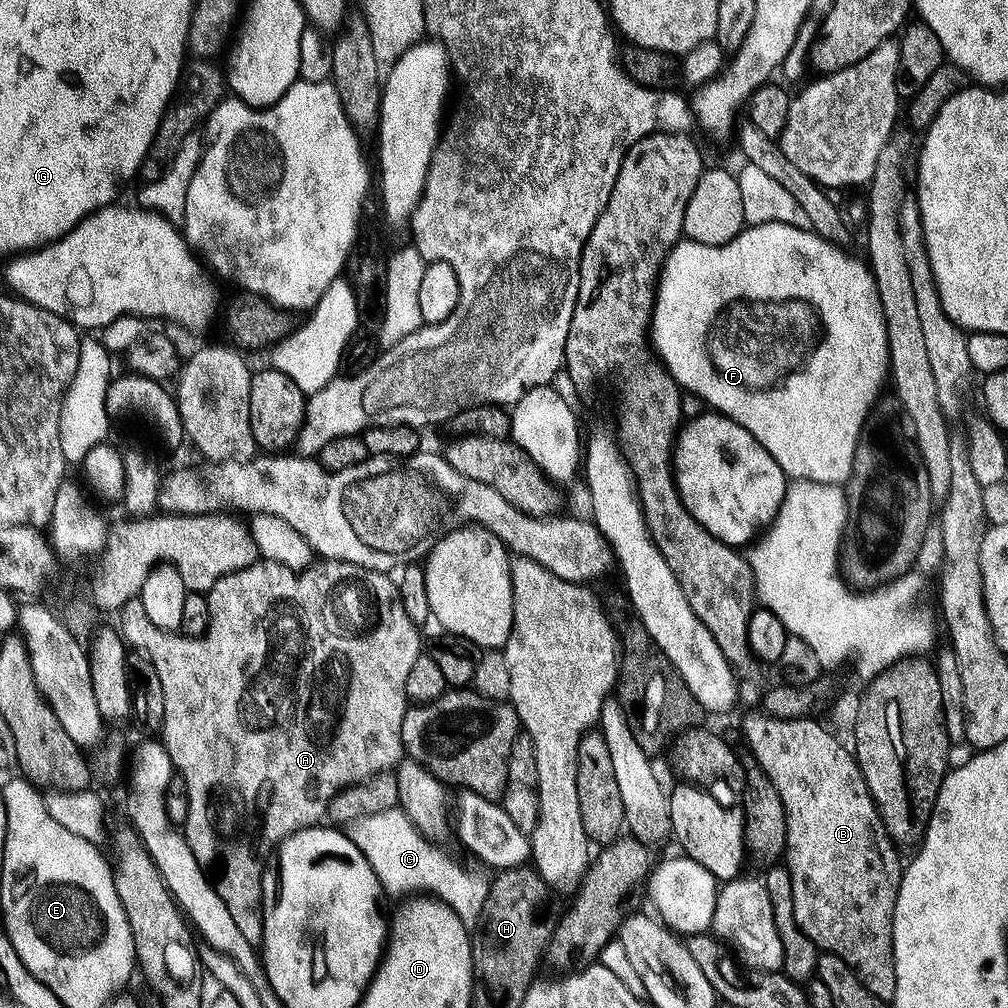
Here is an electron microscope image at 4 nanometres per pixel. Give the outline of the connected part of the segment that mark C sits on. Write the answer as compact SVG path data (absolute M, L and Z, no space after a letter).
M397 806L382 810L382 814L370 814L366 818L351 821L346 834L350 842L362 850L366 862L370 862L374 874L378 874L380 884L389 897L431 894L435 899L449 904L465 925L475 925L486 902L489 881L463 868L450 853L443 852L440 846L425 838L414 822L410 822L403 808Z

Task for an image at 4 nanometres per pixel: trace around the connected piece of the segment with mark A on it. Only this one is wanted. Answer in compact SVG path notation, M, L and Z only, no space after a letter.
M267 558L257 559L255 564L246 566L242 570L234 570L230 574L226 574L222 578L218 578L218 582L214 582L212 589L208 591L208 629L203 636L185 636L177 634L176 632L164 632L158 626L154 626L154 622L150 622L150 618L146 618L146 610L142 610L142 602L135 598L128 600L118 610L120 616L120 624L118 623L118 631L124 638L125 645L133 652L140 652L150 662L153 663L154 668L158 672L159 681L162 682L163 701L165 702L165 717L158 729L158 735L164 739L164 748L168 751L168 760L176 767L178 775L184 779L184 792L188 795L188 813L184 816L184 826L182 824L182 833L186 842L189 843L190 850L194 852L194 857L197 858L201 867L207 873L211 880L213 889L218 892L219 898L225 902L226 907L239 929L239 933L243 935L245 940L252 945L259 945L264 939L264 886L263 878L266 871L264 865L264 856L273 855L274 849L286 839L287 836L292 836L296 832L300 832L303 828L315 828L321 823L320 820L329 811L333 798L343 790L349 788L352 784L361 784L364 780L369 780L371 776L377 776L379 772L386 772L395 769L396 765L400 763L402 757L405 755L406 749L402 742L402 718L404 711L410 706L408 695L406 694L406 678L410 675L410 669L414 666L414 658L418 658L422 654L422 640L420 644L421 629L410 618L410 614L406 614L406 610L402 606L402 598L400 597L400 589L395 579L391 580L391 575L388 572L375 572L369 568L363 568L357 564L351 564L345 560L326 560L321 559L319 562L313 562L307 568L302 568L297 571L295 568L279 564Z

